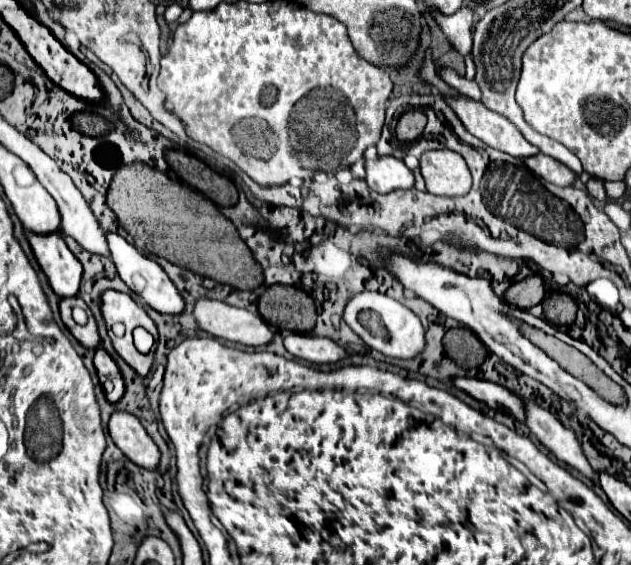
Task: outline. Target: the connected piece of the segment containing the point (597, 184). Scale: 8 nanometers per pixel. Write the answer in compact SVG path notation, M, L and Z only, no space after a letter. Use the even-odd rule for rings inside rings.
M592 178L586 183L587 190L589 194L599 201L607 198L605 193L605 188L603 187L604 181L601 179Z

